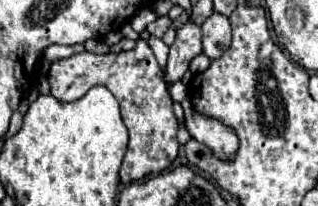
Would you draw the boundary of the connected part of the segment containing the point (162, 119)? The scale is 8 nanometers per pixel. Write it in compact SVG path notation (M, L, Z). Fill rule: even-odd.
M137 40L137 46L133 50L119 52L119 54L109 52L109 54L99 56L99 54L91 54L91 52L81 52L81 54L73 54L71 58L57 60L51 64L49 84L51 84L51 96L57 98L59 102L75 102L79 98L83 98L93 86L105 86L117 98L117 102L121 106L123 124L129 130L129 148L127 148L125 160L121 164L121 184L137 182L137 180L143 180L145 176L155 176L175 162L175 158L179 154L179 144L175 138L177 120L173 116L173 100L169 98L169 92L165 92L163 72L155 60L151 46L145 40Z

